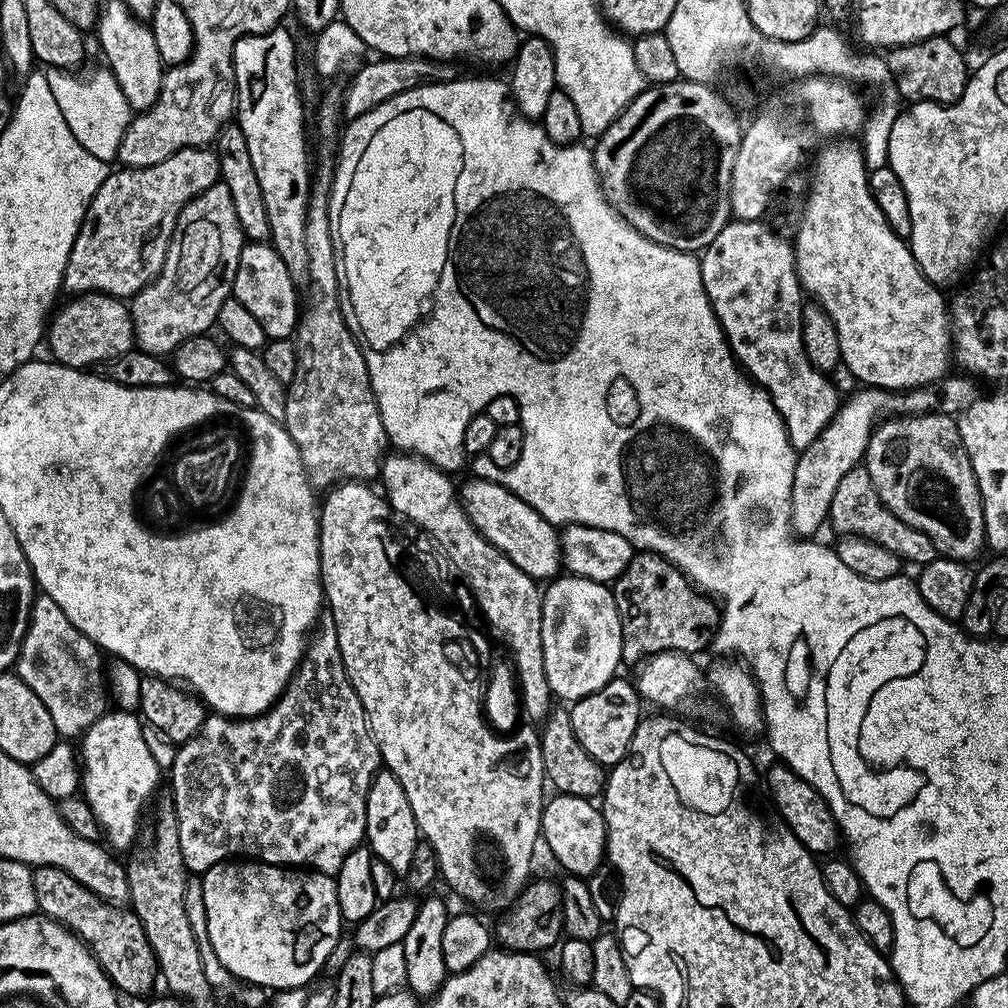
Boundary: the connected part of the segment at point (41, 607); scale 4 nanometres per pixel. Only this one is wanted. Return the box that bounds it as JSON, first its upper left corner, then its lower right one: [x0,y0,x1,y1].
[14,595,106,737]

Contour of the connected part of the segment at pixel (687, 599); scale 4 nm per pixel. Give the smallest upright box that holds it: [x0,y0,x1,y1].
[611,551,721,665]

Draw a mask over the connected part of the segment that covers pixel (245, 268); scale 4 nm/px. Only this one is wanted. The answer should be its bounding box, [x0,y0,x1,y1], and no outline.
[232,241,299,340]

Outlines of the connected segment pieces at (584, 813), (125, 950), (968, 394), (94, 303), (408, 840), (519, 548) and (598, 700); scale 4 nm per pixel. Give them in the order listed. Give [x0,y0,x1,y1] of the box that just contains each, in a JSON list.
[[540,795,608,878],[32,865,158,997],[790,375,978,538],[46,292,133,370],[364,770,421,874],[458,480,561,582],[570,678,642,766]]

